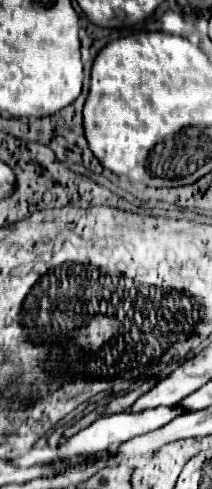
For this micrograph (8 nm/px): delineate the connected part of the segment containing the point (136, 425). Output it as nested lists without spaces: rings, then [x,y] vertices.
[[[161,405],[161,407],[155,407],[155,409],[143,409],[143,411],[121,411],[121,413],[115,413],[115,415],[105,415],[105,417],[99,417],[93,425],[89,425],[87,429],[83,429],[83,431],[79,431],[77,435],[73,435],[73,437],[69,437],[69,439],[65,439],[61,445],[59,445],[59,457],[55,459],[55,461],[59,461],[59,459],[65,459],[65,457],[79,457],[79,455],[93,455],[93,453],[99,453],[99,451],[105,451],[105,449],[111,449],[113,445],[117,445],[117,443],[125,443],[125,441],[129,441],[129,439],[133,439],[133,437],[137,437],[137,435],[145,435],[145,433],[149,433],[149,431],[155,431],[155,429],[159,429],[159,427],[163,427],[163,425],[167,425],[169,421],[173,421],[175,417],[179,417],[179,415],[183,415],[185,413],[185,409],[181,407],[181,405],[171,405],[171,407],[165,407],[165,405]]]

